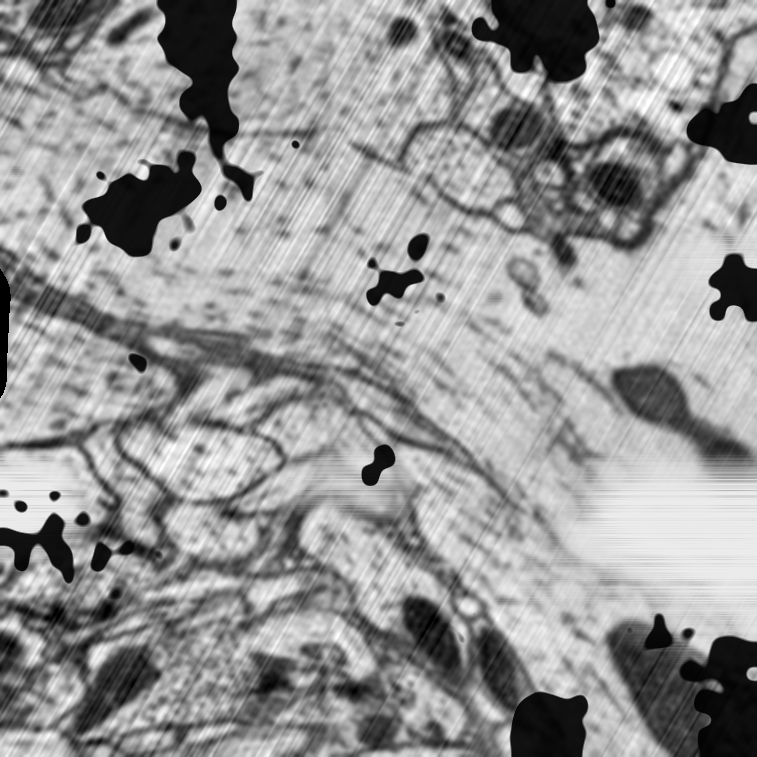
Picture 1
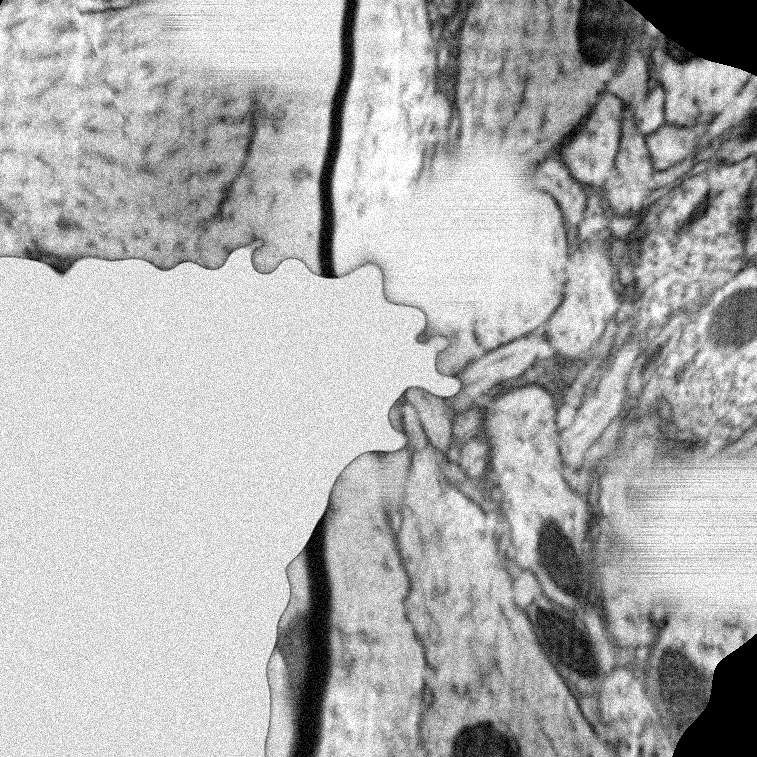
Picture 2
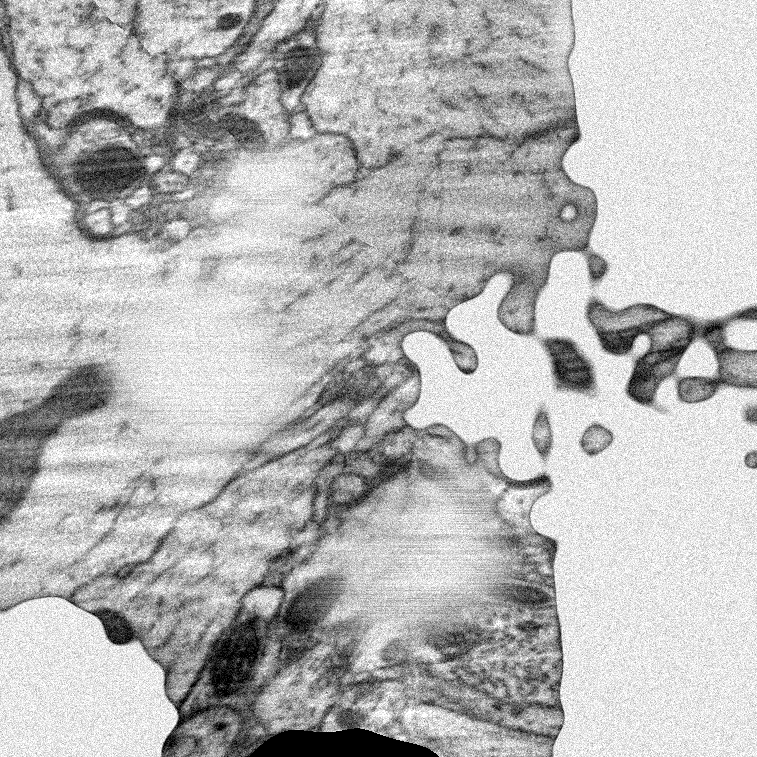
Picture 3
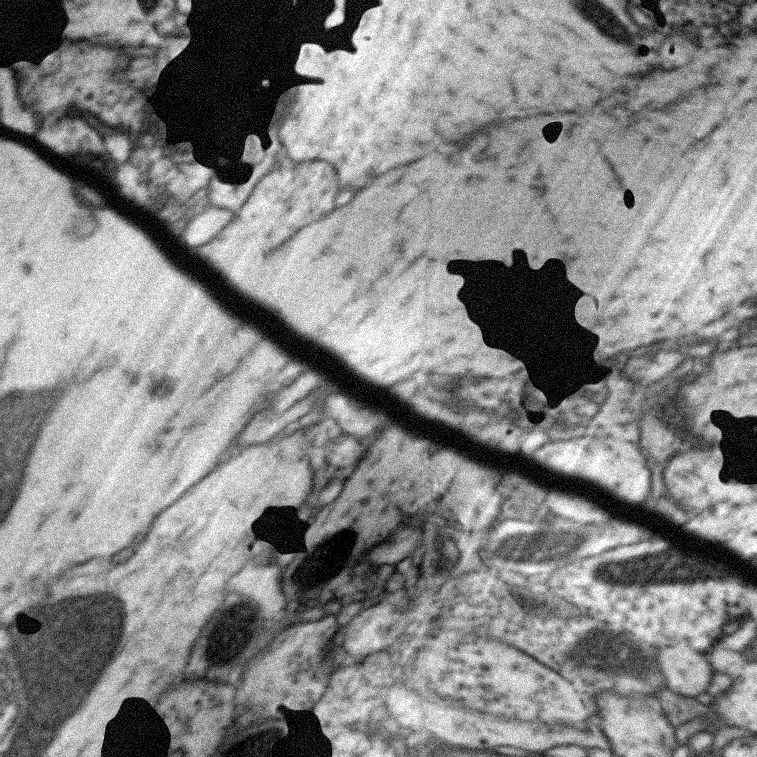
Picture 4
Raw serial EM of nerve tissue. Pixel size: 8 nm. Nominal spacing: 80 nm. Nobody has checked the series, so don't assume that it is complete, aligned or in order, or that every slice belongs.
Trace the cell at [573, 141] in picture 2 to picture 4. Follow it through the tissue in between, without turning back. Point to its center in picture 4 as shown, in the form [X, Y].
[698, 479]

